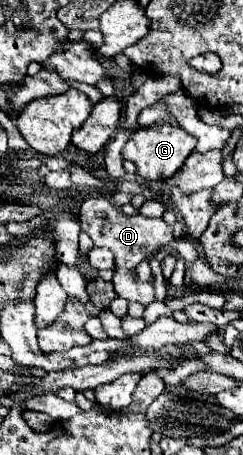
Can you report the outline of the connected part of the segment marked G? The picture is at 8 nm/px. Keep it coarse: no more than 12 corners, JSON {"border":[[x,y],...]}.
{"border":[[154,124],[122,150],[148,182],[172,178],[196,148],[180,126]]}

